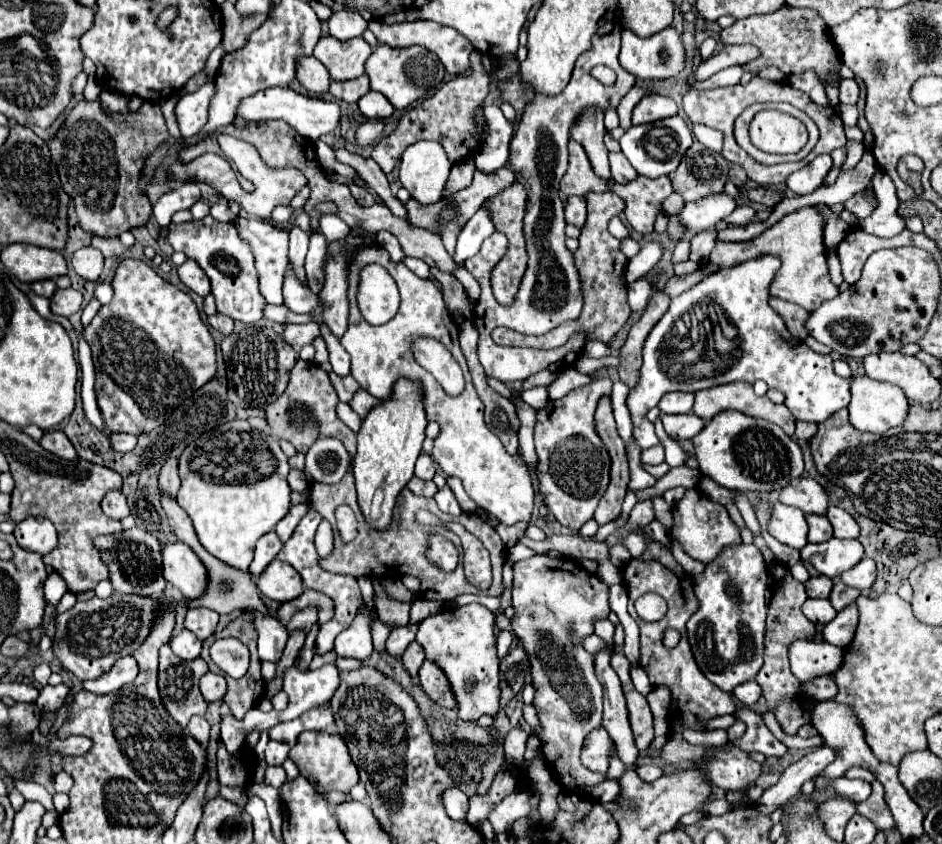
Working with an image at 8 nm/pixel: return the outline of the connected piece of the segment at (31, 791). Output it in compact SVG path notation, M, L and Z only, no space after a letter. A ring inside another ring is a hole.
M13 777L12 780L14 787L22 792L22 796L24 796L26 800L38 800L40 804L44 804L46 810L54 808L54 806L52 806L52 796L46 792L44 786L40 786L40 784L26 784L24 780L16 780Z

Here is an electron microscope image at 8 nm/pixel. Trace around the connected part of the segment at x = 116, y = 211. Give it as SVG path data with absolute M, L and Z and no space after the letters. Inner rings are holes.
M100 100L80 102L68 114L66 124L56 138L48 142L64 190L74 198L78 222L96 236L118 236L148 222L152 206L148 196L138 192L138 174L144 158L164 140L168 130L160 104L144 102L134 114L108 118L100 110Z

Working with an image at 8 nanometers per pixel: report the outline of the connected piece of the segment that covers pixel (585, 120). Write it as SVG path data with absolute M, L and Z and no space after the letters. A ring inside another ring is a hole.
M588 110L588 114L582 116L582 122L576 122L574 130L570 132L572 140L580 142L586 150L586 156L594 168L594 174L598 178L612 180L610 164L608 164L608 150L602 142L606 128L604 128L604 114L600 110Z

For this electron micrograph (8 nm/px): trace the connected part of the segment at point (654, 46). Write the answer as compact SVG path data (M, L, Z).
M664 28L662 32L650 36L650 38L640 38L632 30L622 30L622 48L620 48L620 64L634 74L636 78L642 80L662 80L662 78L672 78L684 68L684 46L680 42L680 36L676 30Z

